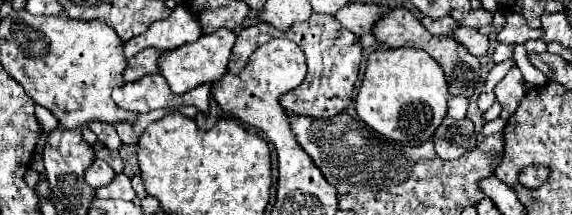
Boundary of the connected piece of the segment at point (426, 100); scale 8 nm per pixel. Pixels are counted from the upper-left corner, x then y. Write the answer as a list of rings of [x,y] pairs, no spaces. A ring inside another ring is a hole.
[[[396,48],[376,50],[368,56],[362,86],[358,90],[354,108],[358,116],[378,134],[420,146],[432,138],[434,130],[448,110],[448,86],[440,64],[436,64],[424,50]]]

